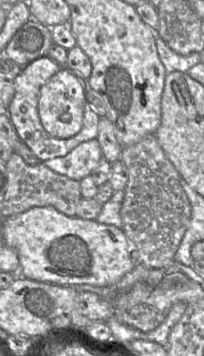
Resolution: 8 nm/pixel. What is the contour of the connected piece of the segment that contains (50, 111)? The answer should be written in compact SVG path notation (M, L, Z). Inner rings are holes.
M62 67L40 89L38 112L42 126L53 137L68 139L82 128L86 104L85 81L82 74Z

